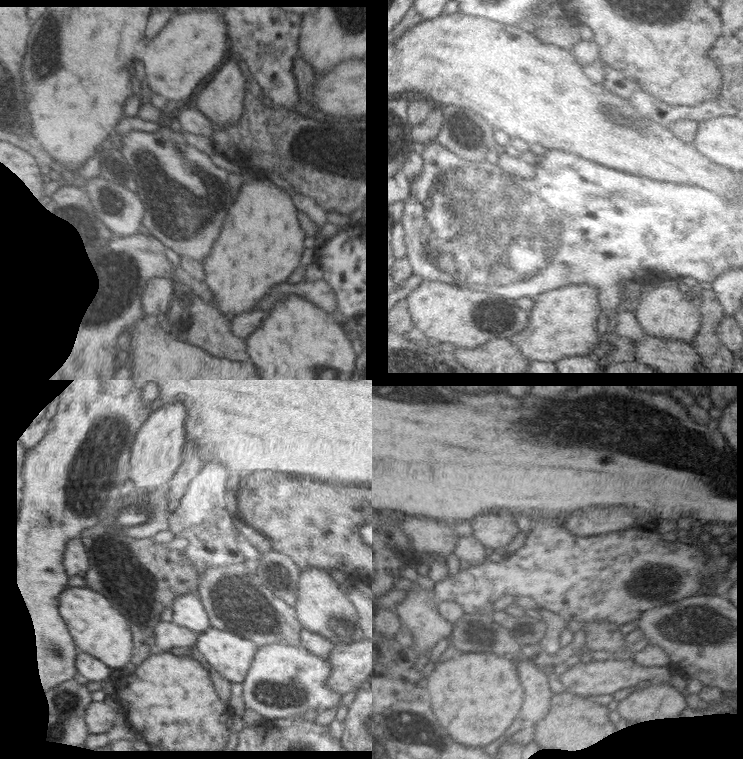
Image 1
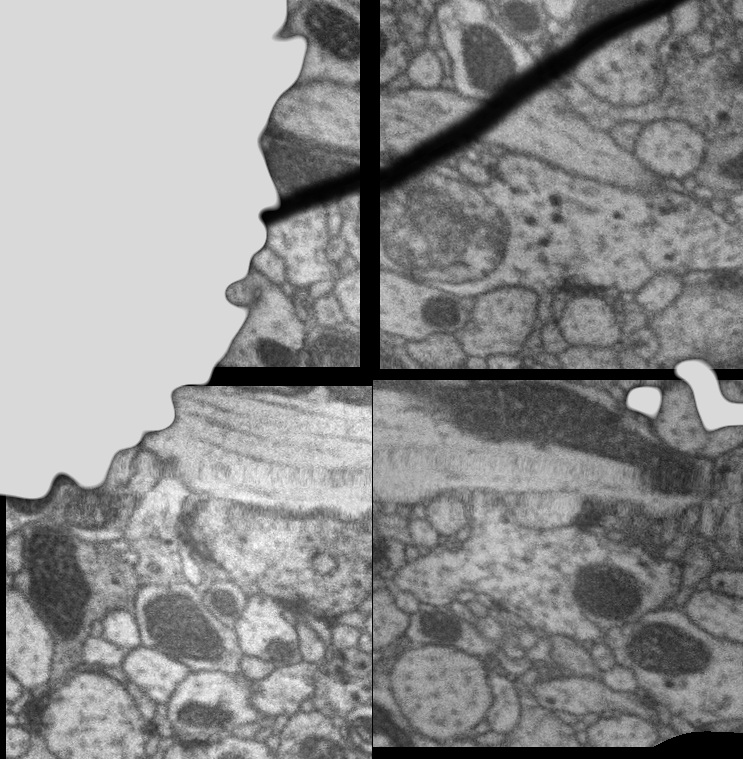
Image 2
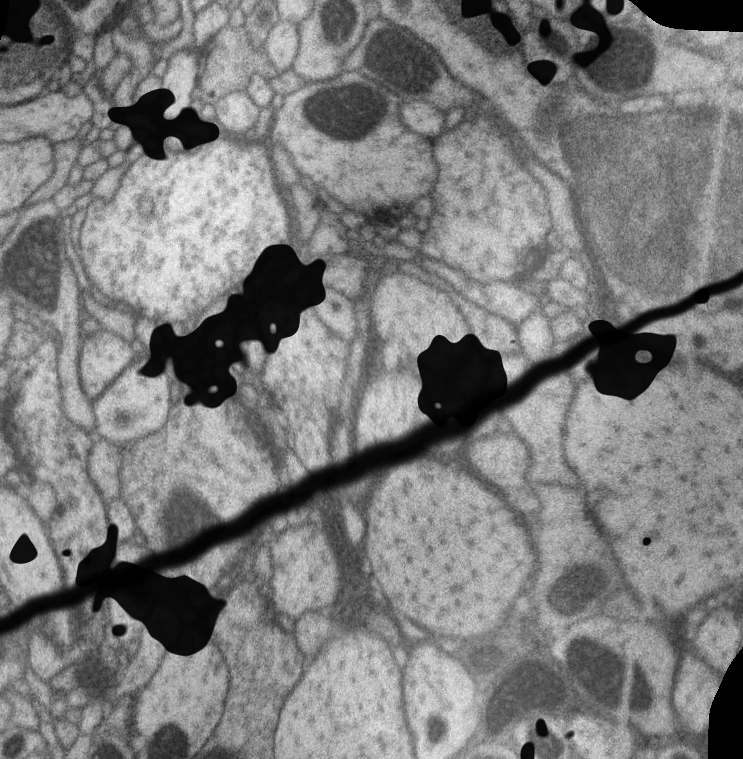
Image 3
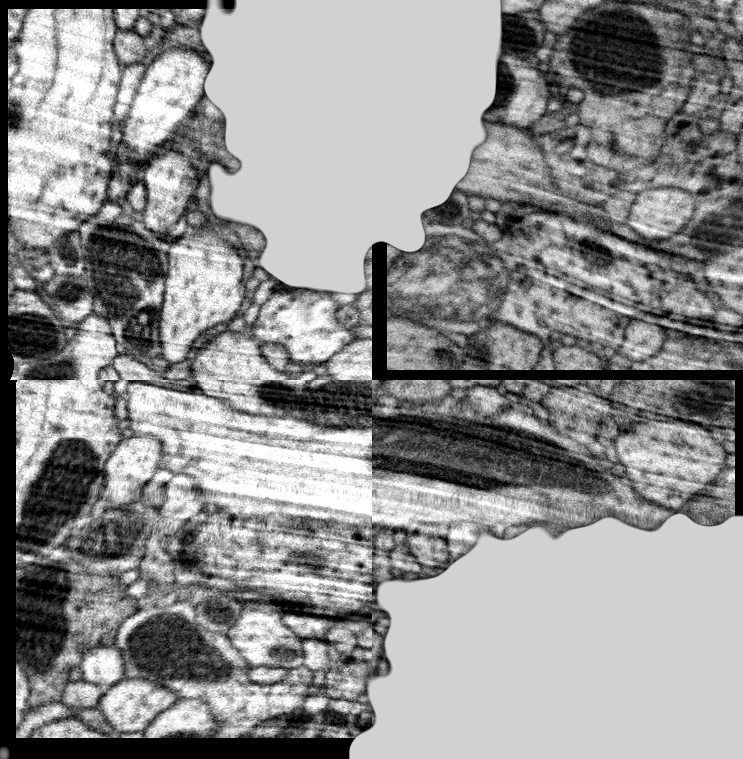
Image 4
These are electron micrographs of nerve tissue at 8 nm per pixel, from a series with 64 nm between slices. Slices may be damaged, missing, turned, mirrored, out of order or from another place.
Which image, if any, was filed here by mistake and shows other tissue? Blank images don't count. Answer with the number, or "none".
3

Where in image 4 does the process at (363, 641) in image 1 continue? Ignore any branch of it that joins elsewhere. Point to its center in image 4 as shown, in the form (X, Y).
(159, 647)

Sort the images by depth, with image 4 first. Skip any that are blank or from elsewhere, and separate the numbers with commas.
4, 2, 1

